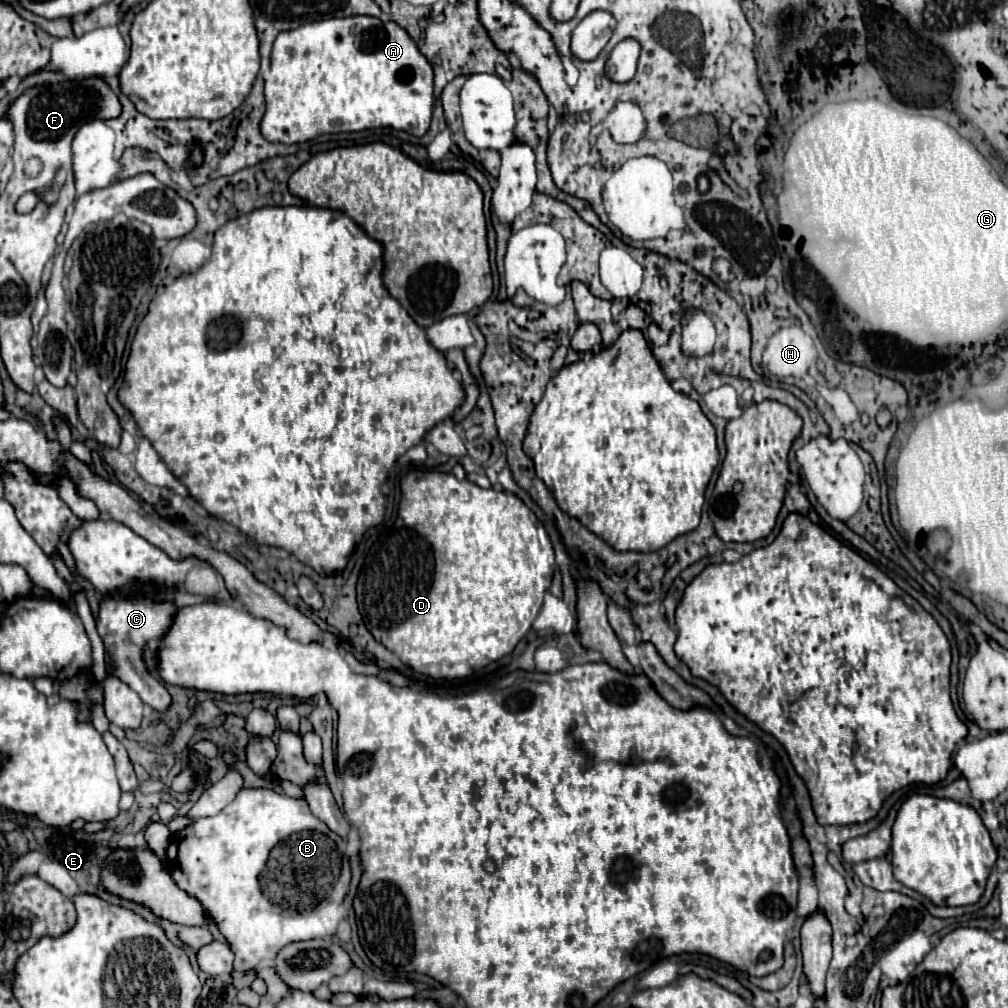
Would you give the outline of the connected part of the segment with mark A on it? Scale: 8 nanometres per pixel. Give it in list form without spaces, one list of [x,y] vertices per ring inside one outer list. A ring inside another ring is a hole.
[[[349,16],[349,18],[329,18],[319,22],[303,24],[295,30],[281,32],[273,44],[271,52],[271,72],[265,78],[265,100],[267,100],[267,112],[261,120],[261,134],[269,142],[283,142],[283,144],[297,144],[313,140],[321,134],[335,134],[335,132],[359,132],[369,128],[395,128],[405,130],[415,136],[423,136],[429,128],[431,114],[433,114],[433,68],[429,60],[421,54],[417,42],[395,22],[383,22],[373,16]]]

